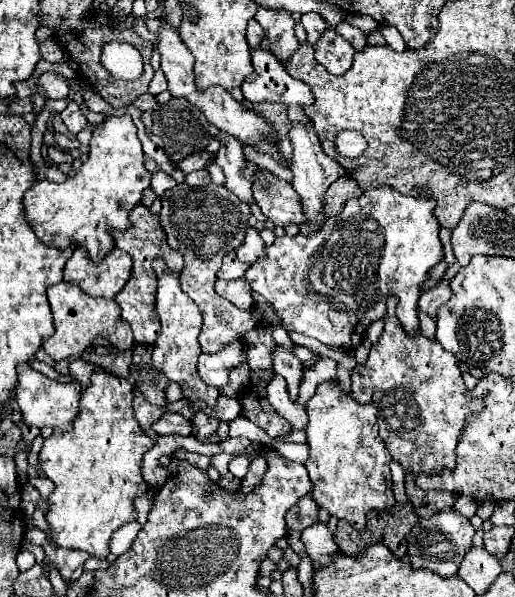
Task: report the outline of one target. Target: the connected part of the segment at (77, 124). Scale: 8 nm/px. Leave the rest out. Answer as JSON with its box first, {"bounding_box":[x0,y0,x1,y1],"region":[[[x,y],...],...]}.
{"bounding_box":[60,101,88,135],"region":[[[76,101],[68,103],[68,107],[60,113],[60,117],[64,119],[64,123],[66,123],[66,127],[68,127],[68,131],[70,131],[72,135],[76,135],[78,131],[82,131],[82,129],[88,127],[88,121],[86,121],[86,117],[82,115],[82,111],[80,111],[80,107],[78,107]]]}

